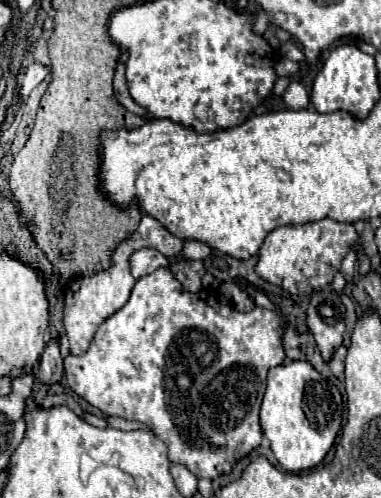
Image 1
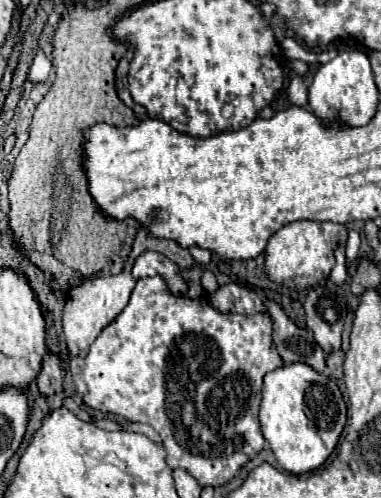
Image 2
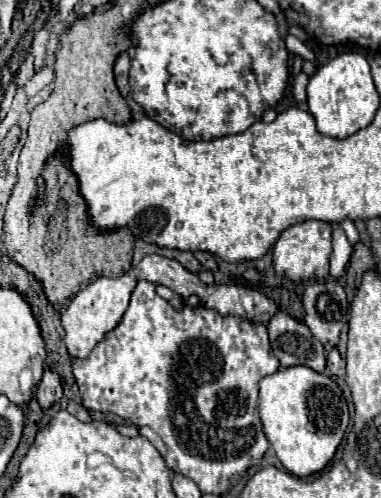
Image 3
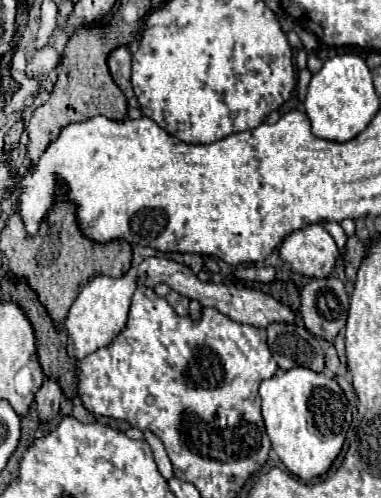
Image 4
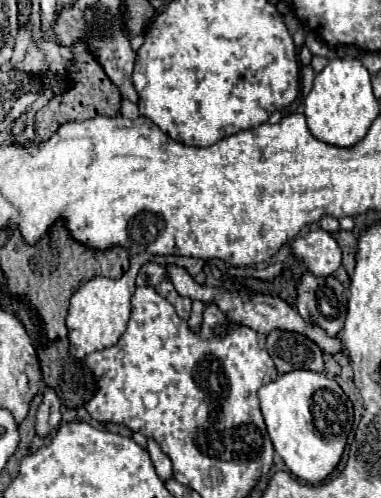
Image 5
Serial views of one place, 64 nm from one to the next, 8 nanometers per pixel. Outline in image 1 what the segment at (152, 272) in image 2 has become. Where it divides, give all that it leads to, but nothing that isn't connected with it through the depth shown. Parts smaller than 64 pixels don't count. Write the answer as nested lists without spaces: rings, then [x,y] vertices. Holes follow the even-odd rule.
[[[140,248],[140,250],[132,252],[132,256],[130,256],[130,268],[132,268],[134,278],[152,274],[160,266],[168,266],[168,258],[154,248]]]

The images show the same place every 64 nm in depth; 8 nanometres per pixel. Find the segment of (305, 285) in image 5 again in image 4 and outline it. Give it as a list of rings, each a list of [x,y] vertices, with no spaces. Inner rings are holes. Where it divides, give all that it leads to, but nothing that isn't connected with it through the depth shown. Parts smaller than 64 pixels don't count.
[[[312,278],[300,292],[300,314],[304,326],[318,338],[334,342],[338,332],[346,326],[348,294],[344,284],[336,280]]]

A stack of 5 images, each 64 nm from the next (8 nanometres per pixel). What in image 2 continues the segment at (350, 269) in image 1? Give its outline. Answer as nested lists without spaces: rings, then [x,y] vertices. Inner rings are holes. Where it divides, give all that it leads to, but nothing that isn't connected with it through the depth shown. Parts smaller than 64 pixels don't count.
[[[350,230],[348,242],[346,242],[346,266],[354,266],[356,258],[358,258],[358,248],[360,248],[360,236],[356,230]]]

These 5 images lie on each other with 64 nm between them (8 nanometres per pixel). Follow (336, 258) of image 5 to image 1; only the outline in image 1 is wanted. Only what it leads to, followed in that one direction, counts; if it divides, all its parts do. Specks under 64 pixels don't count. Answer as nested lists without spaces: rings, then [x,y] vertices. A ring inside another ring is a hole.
[[[328,218],[302,226],[282,226],[266,236],[264,244],[260,246],[254,270],[262,280],[276,284],[284,290],[292,290],[294,284],[296,290],[312,294],[334,280],[334,274],[340,270],[342,258],[358,242],[360,236],[352,224],[340,224]]]

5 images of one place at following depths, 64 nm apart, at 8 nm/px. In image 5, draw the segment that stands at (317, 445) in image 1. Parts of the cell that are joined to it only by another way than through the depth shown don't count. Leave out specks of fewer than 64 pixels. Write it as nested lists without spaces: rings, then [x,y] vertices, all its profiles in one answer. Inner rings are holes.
[[[292,370],[258,390],[262,416],[276,454],[304,482],[322,482],[340,462],[352,430],[352,402],[336,380],[312,370]]]

